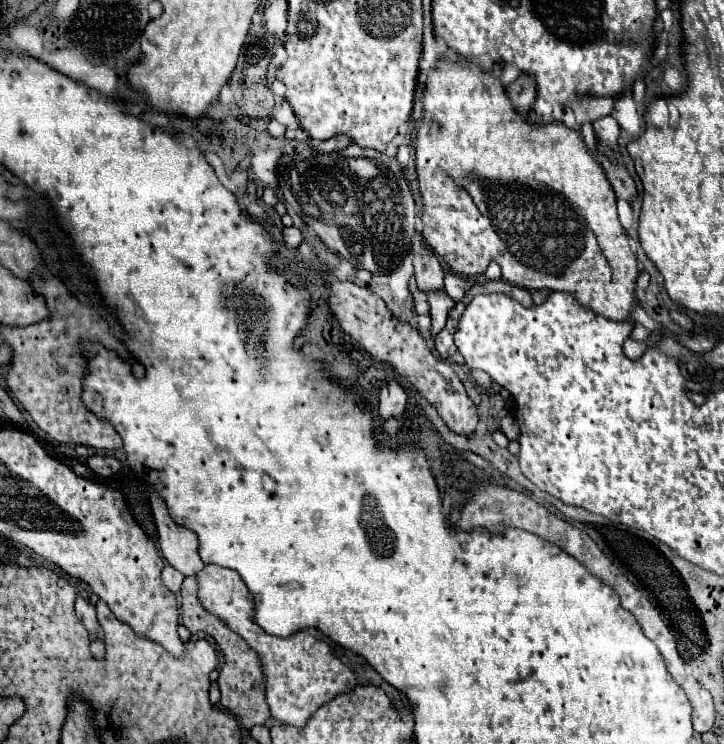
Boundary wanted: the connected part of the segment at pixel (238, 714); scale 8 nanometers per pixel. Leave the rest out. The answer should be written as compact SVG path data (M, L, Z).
M187 576L183 580L183 586L181 586L181 618L183 618L183 626L195 634L197 632L203 632L205 636L211 636L217 646L221 648L223 656L225 656L225 666L221 668L219 672L219 678L217 678L217 684L219 684L219 690L221 690L221 702L219 706L223 710L227 710L229 714L233 714L239 724L243 728L253 728L257 724L265 724L269 720L269 708L265 704L265 692L263 692L263 672L261 672L261 662L257 658L257 654L235 634L231 632L217 616L209 614L199 598L197 598L197 580L193 576Z

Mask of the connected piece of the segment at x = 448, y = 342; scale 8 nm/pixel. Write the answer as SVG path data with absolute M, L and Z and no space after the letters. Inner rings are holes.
M459 302L455 304L455 308L449 312L449 318L447 318L447 324L445 328L437 334L435 338L435 348L439 352L439 356L445 360L445 362L463 362L463 358L459 356L457 348L455 348L455 342L453 342L453 334L455 334L455 328L457 328L457 322L463 314L463 308L465 308L467 302Z

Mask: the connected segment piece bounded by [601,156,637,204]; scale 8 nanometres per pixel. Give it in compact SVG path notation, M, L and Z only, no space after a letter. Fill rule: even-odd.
M601 156L601 166L607 174L607 180L611 182L617 200L625 200L625 202L633 202L637 198L637 190L635 190L635 182L629 176L627 168L623 164L615 164L611 160L607 160L605 156Z

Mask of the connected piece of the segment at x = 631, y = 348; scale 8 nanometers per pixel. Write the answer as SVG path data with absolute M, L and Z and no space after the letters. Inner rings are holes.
M628 338L623 344L623 352L630 359L640 358L647 349L646 341L640 342Z

